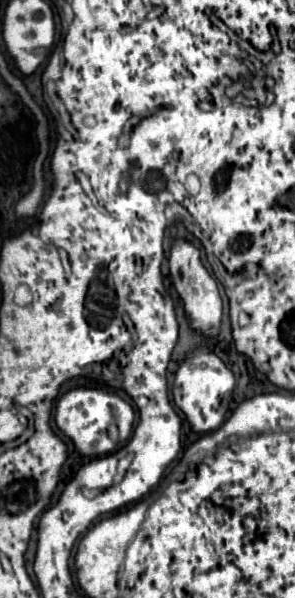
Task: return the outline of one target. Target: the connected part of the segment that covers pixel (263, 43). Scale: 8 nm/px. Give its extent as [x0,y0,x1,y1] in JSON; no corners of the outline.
[249,24,273,52]

